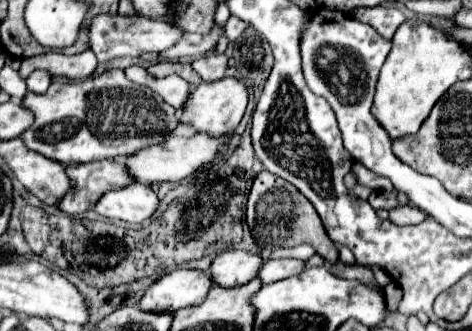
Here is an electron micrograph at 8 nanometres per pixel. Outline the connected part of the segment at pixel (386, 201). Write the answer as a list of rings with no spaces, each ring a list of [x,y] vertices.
[[[393,188],[393,190],[387,190],[387,192],[371,192],[371,196],[367,198],[367,202],[369,202],[375,210],[383,208],[383,210],[379,210],[377,214],[381,216],[382,220],[385,220],[389,217],[389,213],[386,210],[393,210],[393,208],[399,206],[397,194],[399,194],[399,192],[397,192],[395,188]]]

